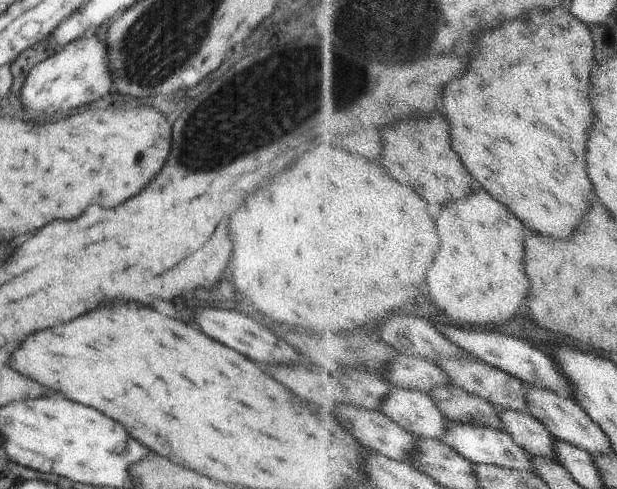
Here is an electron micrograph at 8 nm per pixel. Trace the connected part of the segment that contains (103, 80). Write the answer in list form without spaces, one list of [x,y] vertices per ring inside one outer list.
[[[92,31],[32,67],[22,87],[21,101],[32,115],[54,117],[56,113],[70,113],[72,109],[110,93],[110,79],[107,45]]]

